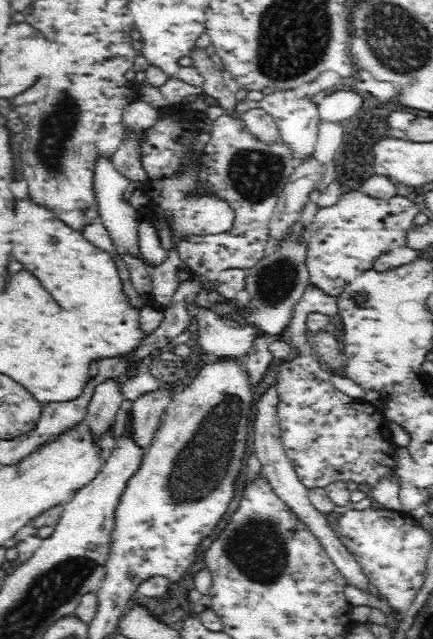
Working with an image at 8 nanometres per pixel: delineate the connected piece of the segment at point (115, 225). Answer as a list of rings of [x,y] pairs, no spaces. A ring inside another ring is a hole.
[[[97,158],[93,174],[93,187],[97,202],[97,211],[99,212],[97,221],[101,222],[107,228],[116,252],[120,255],[132,254],[132,256],[139,258],[137,248],[135,248],[135,244],[137,243],[137,234],[135,234],[135,218],[138,217],[138,212],[141,210],[130,206],[126,199],[126,196],[130,194],[134,185],[125,176],[122,176],[122,174],[117,172],[117,170],[112,166],[110,158]]]

